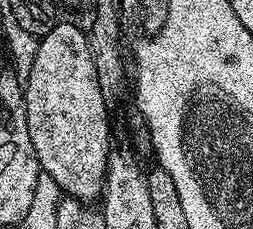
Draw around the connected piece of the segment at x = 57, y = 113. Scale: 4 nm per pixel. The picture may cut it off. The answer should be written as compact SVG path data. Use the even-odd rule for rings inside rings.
M58 21L39 41L30 77L22 83L30 145L34 145L41 172L51 177L67 198L95 204L104 193L112 131L108 128L110 108L98 85L98 69L94 69L86 33L79 22Z

